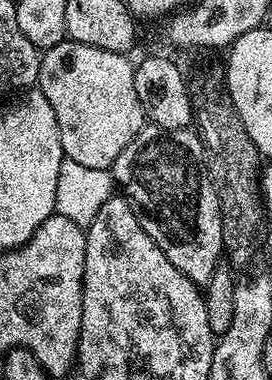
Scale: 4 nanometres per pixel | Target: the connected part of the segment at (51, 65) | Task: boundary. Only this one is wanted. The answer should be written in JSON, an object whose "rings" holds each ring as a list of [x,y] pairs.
{"rings":[[[70,38],[42,53],[37,88],[49,98],[49,106],[57,114],[66,159],[81,162],[81,166],[110,169],[117,154],[145,126],[143,107],[137,98],[135,64],[127,59],[122,52],[97,50]]]}

